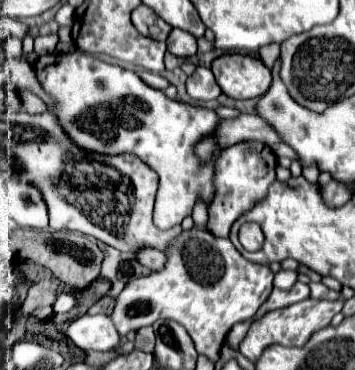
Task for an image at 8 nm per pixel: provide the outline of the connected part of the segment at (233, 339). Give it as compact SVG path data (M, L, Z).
M246 321L236 323L236 325L230 329L230 333L228 333L228 343L230 343L234 349L238 349L238 343L242 341L244 335L246 335Z

